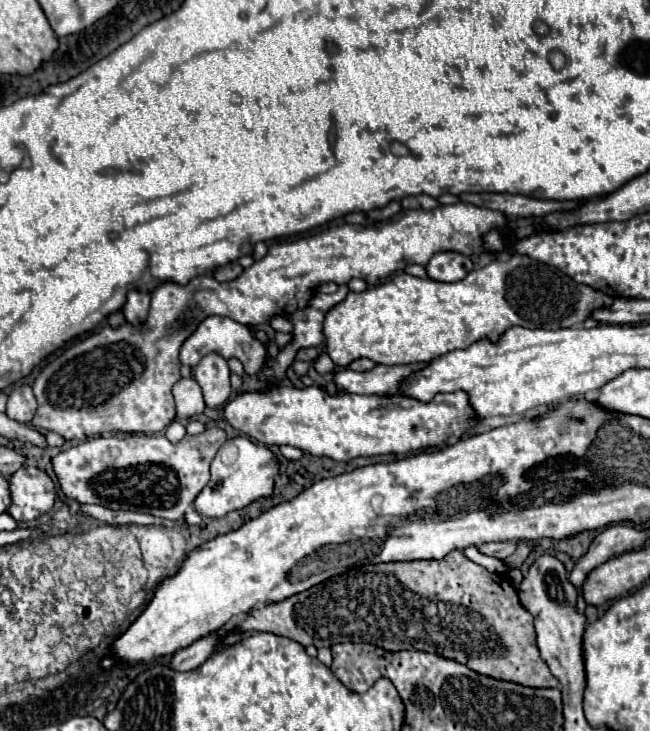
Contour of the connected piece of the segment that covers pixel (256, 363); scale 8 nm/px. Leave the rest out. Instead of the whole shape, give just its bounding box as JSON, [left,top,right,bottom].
[181,316,265,374]

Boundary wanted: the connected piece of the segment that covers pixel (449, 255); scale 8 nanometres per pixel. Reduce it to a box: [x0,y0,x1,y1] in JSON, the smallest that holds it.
[427,252,473,282]

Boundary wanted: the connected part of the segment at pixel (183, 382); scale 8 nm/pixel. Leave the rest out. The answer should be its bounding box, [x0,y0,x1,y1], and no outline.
[173,378,205,420]

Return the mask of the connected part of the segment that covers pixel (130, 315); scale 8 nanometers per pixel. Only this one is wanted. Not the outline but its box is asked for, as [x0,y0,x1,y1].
[123,290,151,324]

